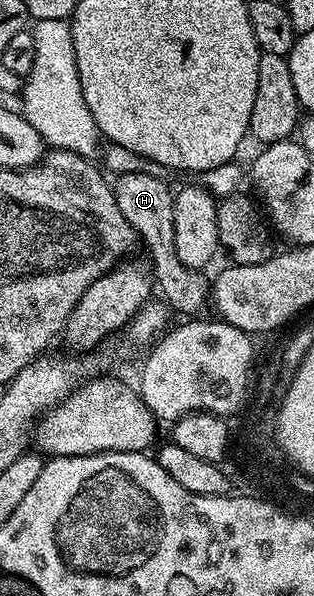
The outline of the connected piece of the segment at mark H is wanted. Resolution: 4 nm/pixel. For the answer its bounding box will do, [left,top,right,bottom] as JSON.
[113,173,211,316]

